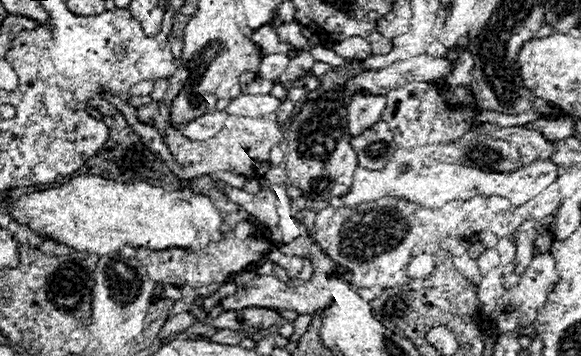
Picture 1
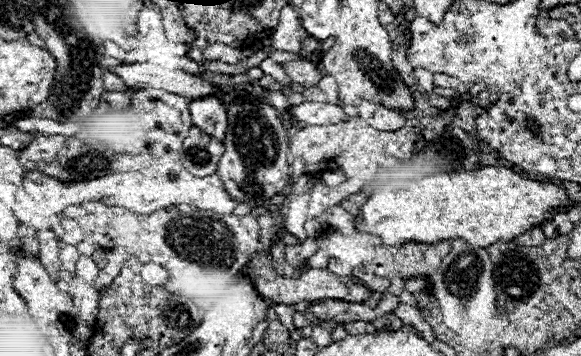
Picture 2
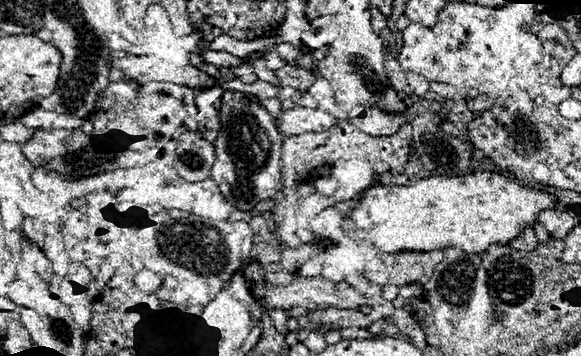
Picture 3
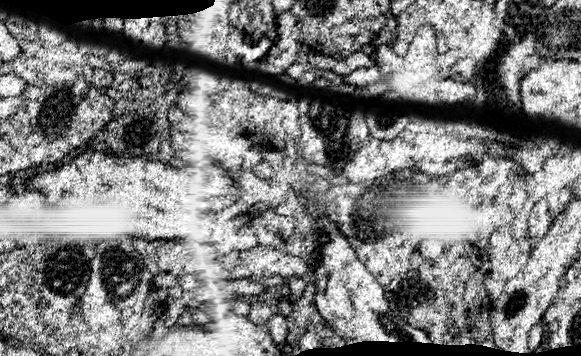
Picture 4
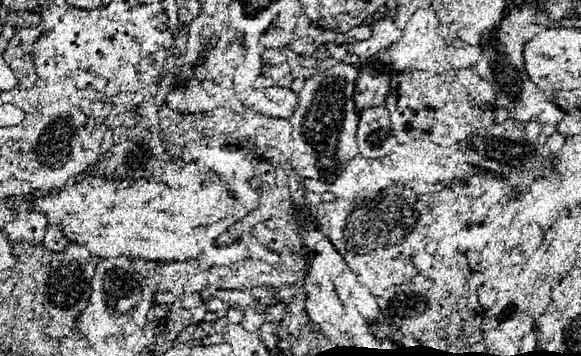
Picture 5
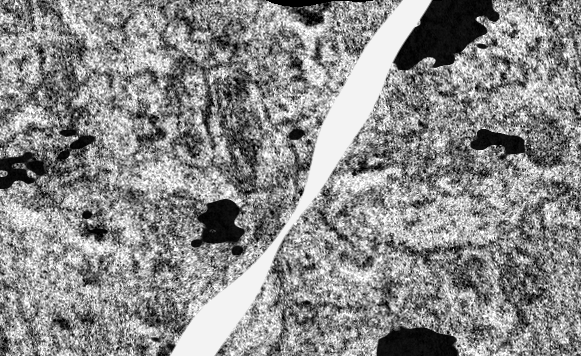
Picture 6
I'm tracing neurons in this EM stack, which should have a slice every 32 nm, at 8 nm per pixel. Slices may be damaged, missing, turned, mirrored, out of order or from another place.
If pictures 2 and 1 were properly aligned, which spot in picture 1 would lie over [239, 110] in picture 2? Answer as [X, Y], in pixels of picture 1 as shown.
[336, 102]

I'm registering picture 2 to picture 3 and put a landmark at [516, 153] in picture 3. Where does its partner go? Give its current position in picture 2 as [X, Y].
[523, 147]

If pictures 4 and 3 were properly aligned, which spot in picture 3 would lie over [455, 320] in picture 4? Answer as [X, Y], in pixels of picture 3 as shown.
[121, 347]

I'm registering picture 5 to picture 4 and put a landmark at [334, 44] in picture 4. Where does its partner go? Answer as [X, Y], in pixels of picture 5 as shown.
[335, 19]

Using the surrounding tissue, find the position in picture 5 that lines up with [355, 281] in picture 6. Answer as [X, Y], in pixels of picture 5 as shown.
[228, 263]

